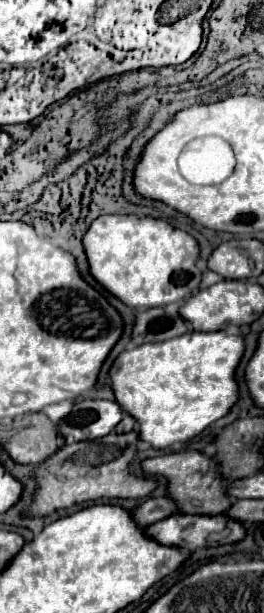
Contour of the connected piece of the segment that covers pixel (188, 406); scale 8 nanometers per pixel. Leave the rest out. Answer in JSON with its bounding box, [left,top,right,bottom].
[110,332,242,450]

